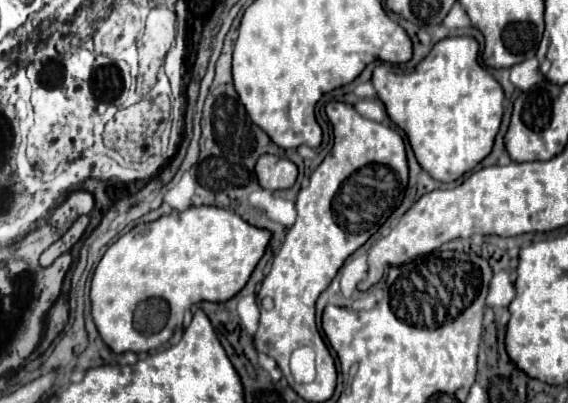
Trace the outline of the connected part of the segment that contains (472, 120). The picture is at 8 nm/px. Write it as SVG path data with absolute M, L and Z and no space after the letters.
M447 37L441 39L411 73L399 73L389 63L379 63L373 71L371 83L377 89L377 95L387 109L387 115L395 125L405 131L419 165L433 179L443 183L459 179L463 173L471 171L477 163L481 163L491 153L493 139L501 125L503 89L497 79L479 65L477 57L479 43L473 37Z

